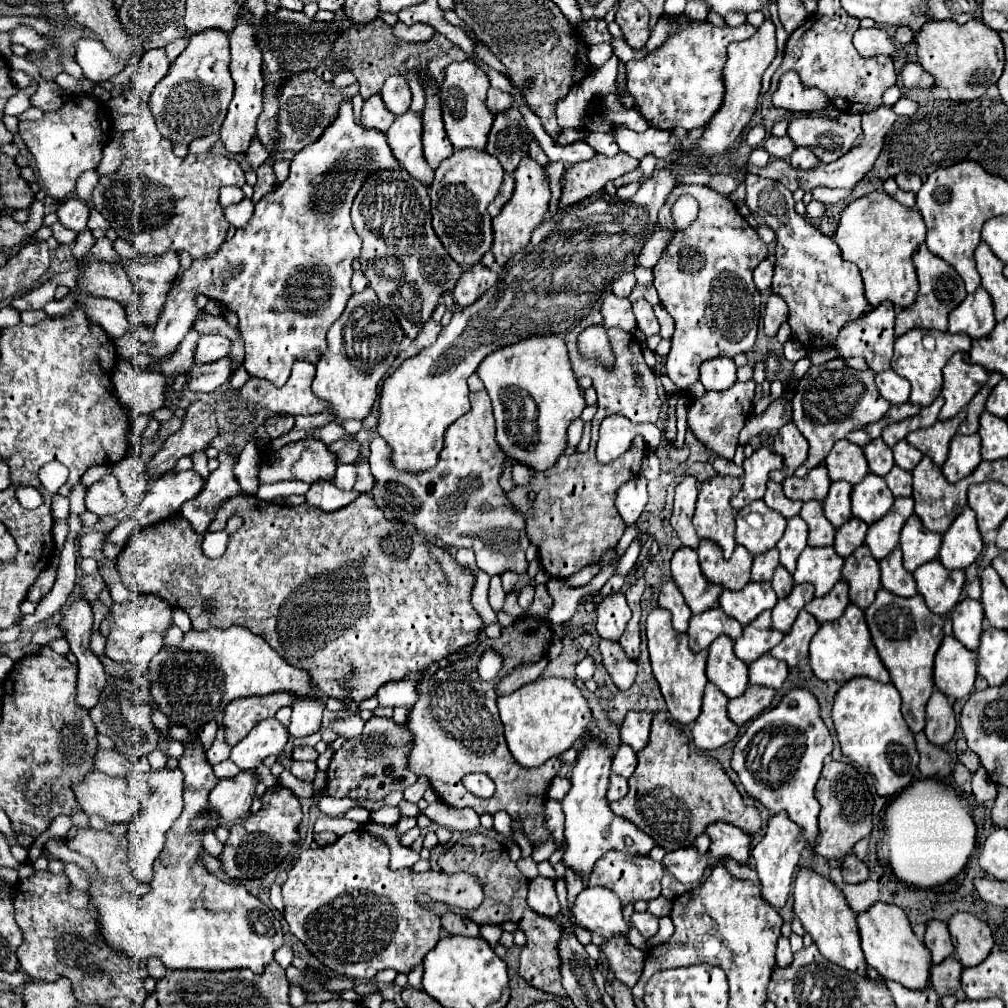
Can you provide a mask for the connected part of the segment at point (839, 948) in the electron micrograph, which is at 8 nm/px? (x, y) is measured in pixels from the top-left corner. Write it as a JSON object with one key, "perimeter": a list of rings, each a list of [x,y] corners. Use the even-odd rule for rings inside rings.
{"perimeter":[[[801,868],[793,884],[793,910],[823,958],[827,958],[831,964],[857,972],[859,976],[867,976],[867,964],[859,946],[855,914],[847,906],[843,892],[833,882],[815,874],[813,870]]]}

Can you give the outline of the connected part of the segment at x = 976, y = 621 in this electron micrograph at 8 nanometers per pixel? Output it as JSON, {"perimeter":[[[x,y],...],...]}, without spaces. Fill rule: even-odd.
{"perimeter":[[[965,598],[961,600],[953,612],[951,612],[951,622],[953,622],[953,636],[967,648],[967,650],[977,650],[979,646],[979,636],[983,632],[983,608],[979,600]]]}

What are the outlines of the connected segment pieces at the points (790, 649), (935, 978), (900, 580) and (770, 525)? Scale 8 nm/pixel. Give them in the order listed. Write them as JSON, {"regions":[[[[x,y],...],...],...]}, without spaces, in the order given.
{"regions":[[[[801,610],[791,632],[785,634],[781,644],[777,644],[771,650],[771,654],[779,660],[785,660],[791,668],[797,666],[809,654],[809,642],[817,630],[819,630],[819,622],[809,612]]],[[[949,958],[931,968],[931,986],[939,996],[955,996],[957,1000],[965,1000],[965,992],[961,988],[961,972],[963,966],[957,958]]],[[[899,548],[893,550],[885,560],[881,560],[879,568],[881,568],[881,588],[901,598],[911,598],[917,594],[915,590],[917,586],[911,572],[905,572],[903,568],[903,556]]],[[[763,500],[751,502],[747,508],[737,512],[735,542],[745,546],[753,556],[763,554],[769,548],[775,548],[783,536],[787,520],[777,512],[769,512]]]]}

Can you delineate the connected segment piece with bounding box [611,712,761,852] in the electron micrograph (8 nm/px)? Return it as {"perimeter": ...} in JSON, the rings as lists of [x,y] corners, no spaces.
{"perimeter":[[[655,712],[651,740],[637,752],[637,758],[639,764],[629,778],[629,792],[625,798],[611,802],[611,810],[647,832],[667,852],[695,846],[695,838],[705,834],[713,822],[733,824],[749,836],[761,830],[757,808],[743,804],[743,796],[717,760],[713,764],[709,756],[701,756],[689,748],[687,736],[667,722],[665,712]]]}

